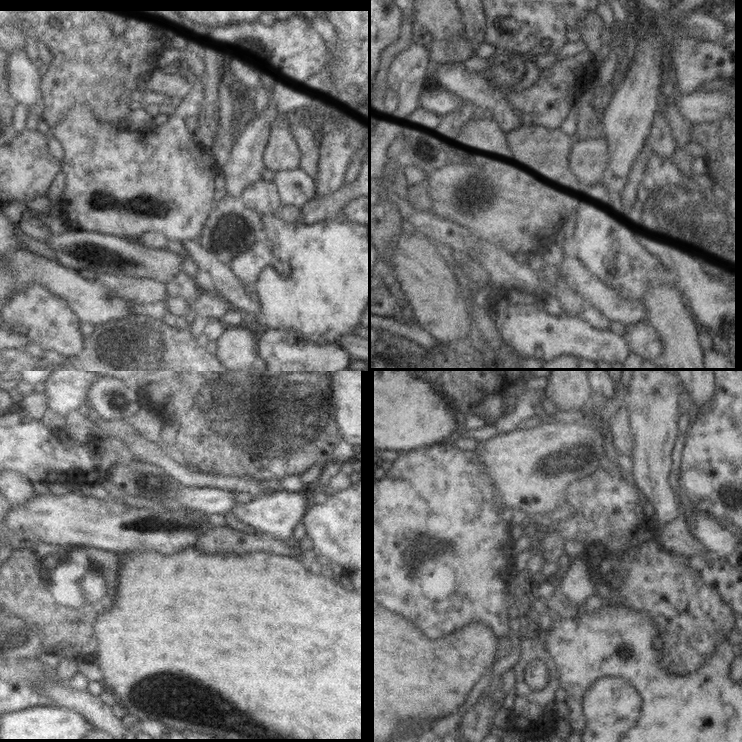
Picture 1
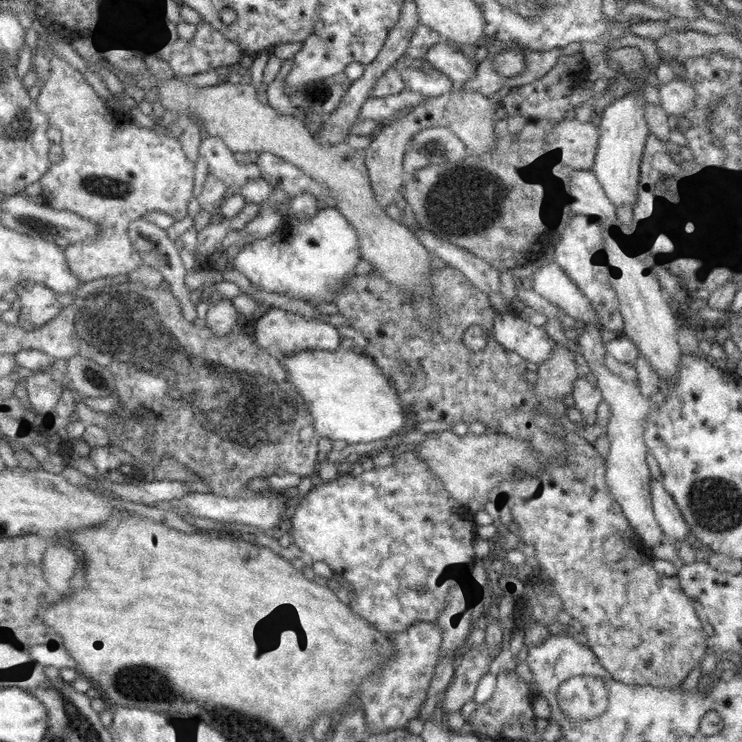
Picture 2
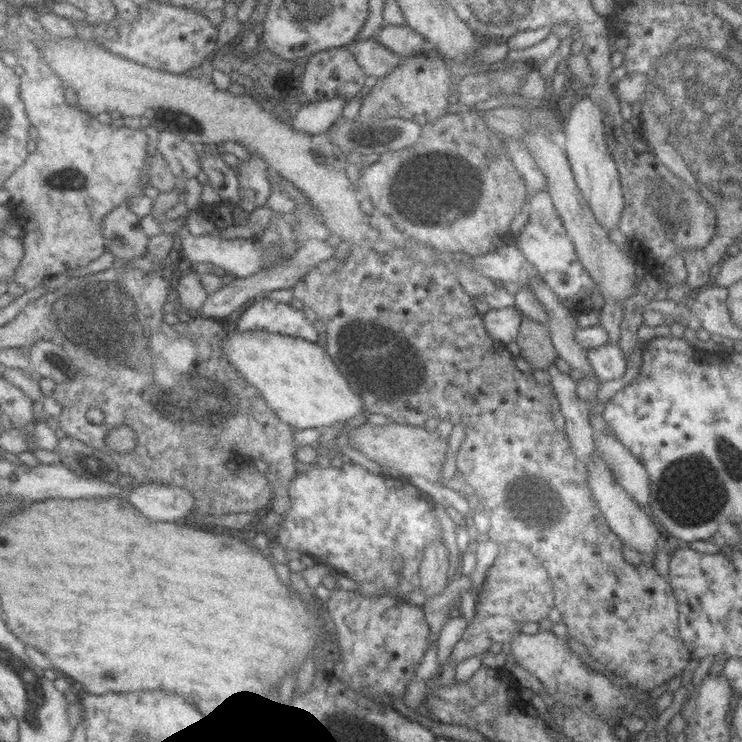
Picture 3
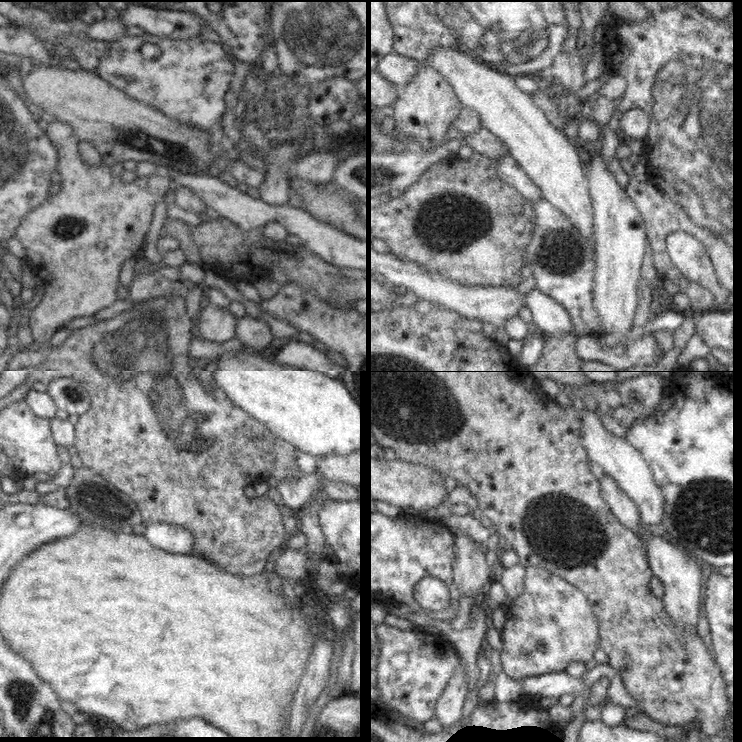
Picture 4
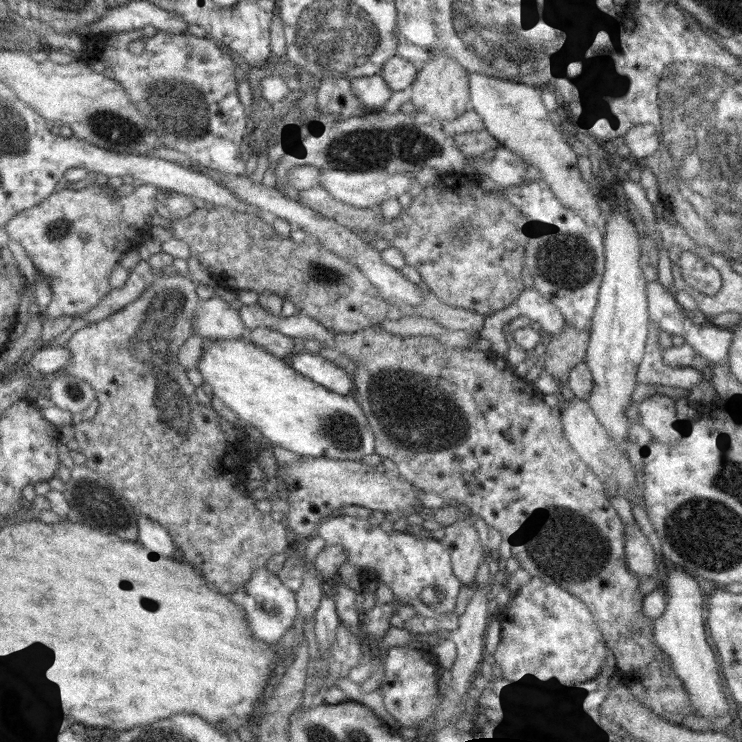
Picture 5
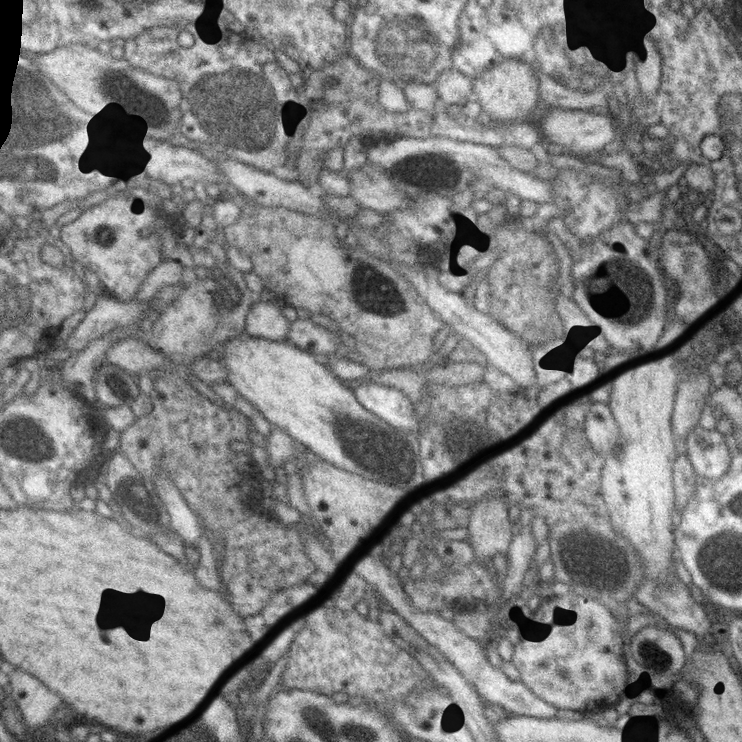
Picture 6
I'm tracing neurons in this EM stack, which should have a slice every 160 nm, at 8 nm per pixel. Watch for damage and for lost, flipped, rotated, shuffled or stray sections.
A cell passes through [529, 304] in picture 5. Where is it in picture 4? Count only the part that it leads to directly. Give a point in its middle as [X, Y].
[549, 316]

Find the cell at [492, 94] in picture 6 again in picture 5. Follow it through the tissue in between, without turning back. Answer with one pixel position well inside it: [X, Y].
[441, 90]

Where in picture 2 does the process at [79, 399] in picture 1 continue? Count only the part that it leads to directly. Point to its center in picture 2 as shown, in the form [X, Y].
[42, 391]

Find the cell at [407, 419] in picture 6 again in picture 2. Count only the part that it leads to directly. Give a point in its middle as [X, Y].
[279, 331]

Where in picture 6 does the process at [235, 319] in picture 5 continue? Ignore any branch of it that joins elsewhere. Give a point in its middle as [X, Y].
[265, 321]

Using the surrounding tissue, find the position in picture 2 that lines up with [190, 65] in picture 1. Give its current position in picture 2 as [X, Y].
[176, 54]

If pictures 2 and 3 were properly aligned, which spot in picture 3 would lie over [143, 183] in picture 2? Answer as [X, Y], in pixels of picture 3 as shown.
[111, 176]

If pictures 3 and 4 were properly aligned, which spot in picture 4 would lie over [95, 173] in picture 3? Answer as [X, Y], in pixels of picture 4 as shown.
[114, 218]

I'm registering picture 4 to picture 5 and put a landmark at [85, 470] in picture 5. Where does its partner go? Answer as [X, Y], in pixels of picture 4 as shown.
[82, 464]

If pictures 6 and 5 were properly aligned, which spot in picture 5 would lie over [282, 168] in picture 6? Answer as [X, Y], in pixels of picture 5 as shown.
[224, 160]

